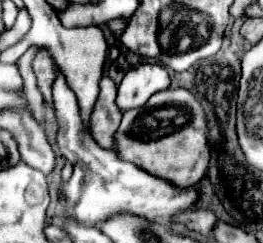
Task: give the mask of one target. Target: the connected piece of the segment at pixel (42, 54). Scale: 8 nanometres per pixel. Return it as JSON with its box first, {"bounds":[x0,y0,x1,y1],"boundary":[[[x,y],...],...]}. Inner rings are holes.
{"bounds":[32,49,56,109],"boundary":[[[38,49],[34,61],[32,61],[32,69],[34,69],[34,75],[36,75],[36,81],[38,81],[38,89],[44,97],[44,105],[52,107],[54,109],[54,101],[52,101],[52,85],[56,81],[56,67],[50,59],[50,53],[46,49]]]}

